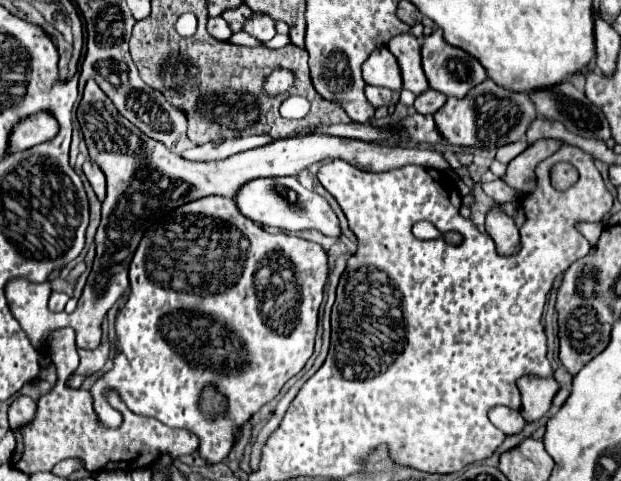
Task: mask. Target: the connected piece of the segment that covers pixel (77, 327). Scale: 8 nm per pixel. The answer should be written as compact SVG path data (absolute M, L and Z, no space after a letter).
M87 80L83 98L77 108L77 120L81 124L89 156L103 174L107 176L107 196L101 208L101 224L95 236L97 256L93 262L93 270L87 278L83 294L79 298L77 310L67 314L67 326L77 332L77 346L85 350L95 350L101 342L101 322L107 310L117 302L117 298L129 288L129 264L137 250L143 232L149 228L153 220L167 216L171 210L181 204L205 198L205 196L229 196L233 198L241 184L247 184L255 178L275 178L275 176L295 176L313 162L323 162L329 158L341 158L353 164L359 170L369 172L385 172L393 168L401 168L407 164L419 164L435 170L449 170L451 166L443 158L443 154L435 150L421 148L403 148L403 146L381 146L375 142L361 142L353 138L337 138L337 136L319 136L311 134L305 138L285 138L275 140L273 144L265 144L259 148L251 148L239 152L227 160L217 162L189 162L173 152L169 152L161 142L145 136L141 130L133 128L129 120L125 120L113 102L101 92L95 80Z

